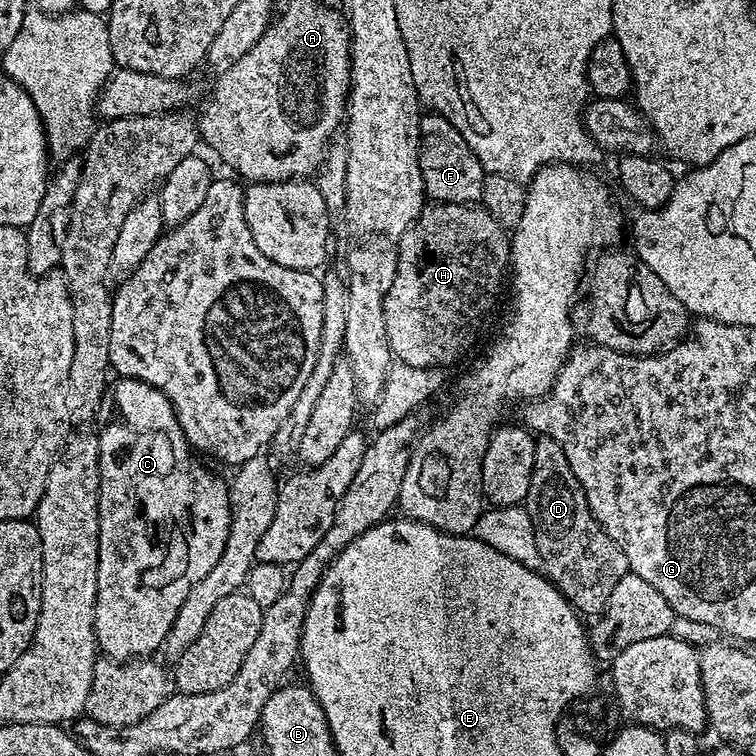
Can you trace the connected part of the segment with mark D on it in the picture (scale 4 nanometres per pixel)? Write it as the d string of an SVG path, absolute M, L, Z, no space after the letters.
M537 435L534 446L534 470L530 474L530 490L526 494L523 507L528 509L530 522L534 526L534 538L538 542L538 554L542 554L543 571L577 613L588 618L595 618L604 611L604 604L610 598L614 586L622 582L629 572L626 554L607 534L594 518L590 506L586 502L586 494L574 478L574 470L570 470L570 462L566 462L566 454L562 454L562 446L554 442L554 438Z

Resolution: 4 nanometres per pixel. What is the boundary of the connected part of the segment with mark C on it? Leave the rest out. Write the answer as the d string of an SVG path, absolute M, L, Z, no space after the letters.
M120 378L111 385L110 404L111 400L116 413L98 432L100 529L94 630L99 651L107 659L127 662L161 651L186 594L214 570L226 546L224 537L230 534L232 497L229 485L195 460L165 392L141 380Z

